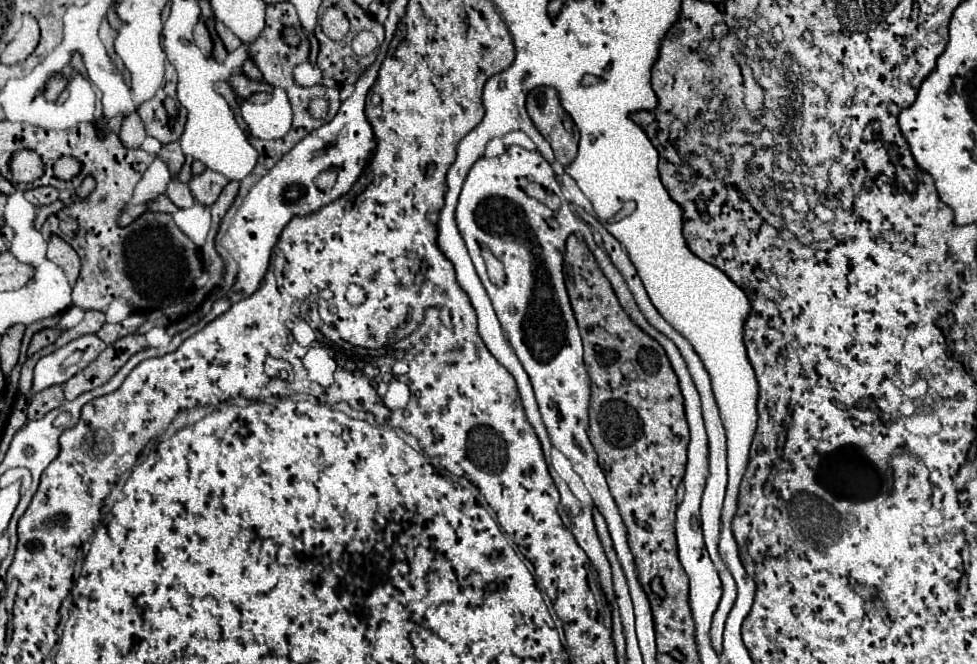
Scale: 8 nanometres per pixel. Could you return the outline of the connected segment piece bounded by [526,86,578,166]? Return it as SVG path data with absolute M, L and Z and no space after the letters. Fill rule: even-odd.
M550 86L534 88L526 98L526 110L538 132L550 142L556 160L568 166L576 158L578 128L562 108L558 92Z

